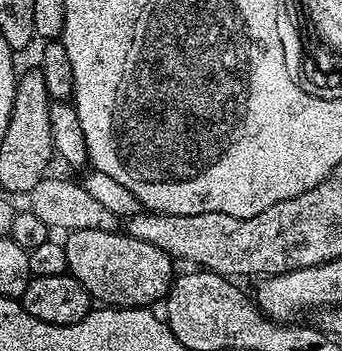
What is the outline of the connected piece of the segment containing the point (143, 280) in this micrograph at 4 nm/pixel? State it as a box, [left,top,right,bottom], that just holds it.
[62,230,177,308]

